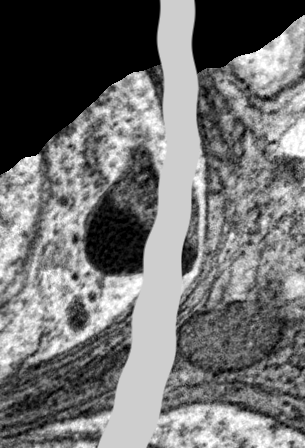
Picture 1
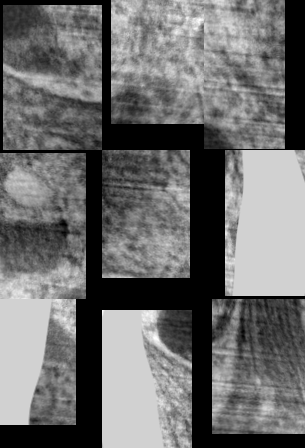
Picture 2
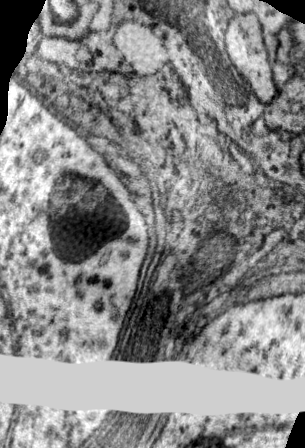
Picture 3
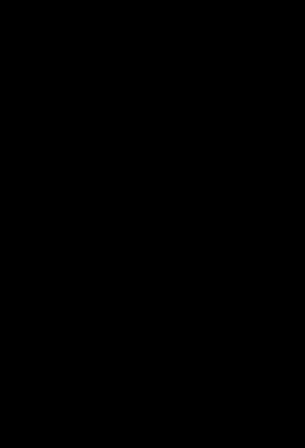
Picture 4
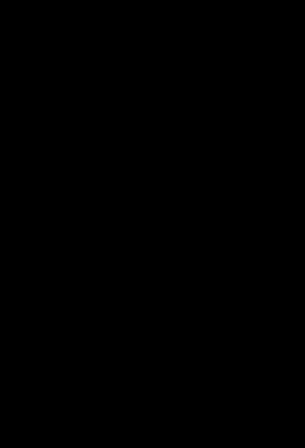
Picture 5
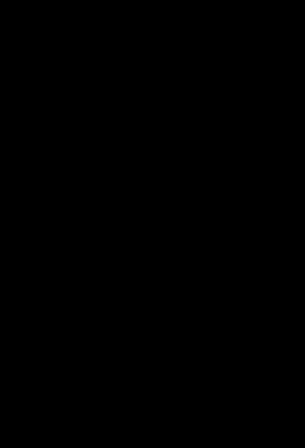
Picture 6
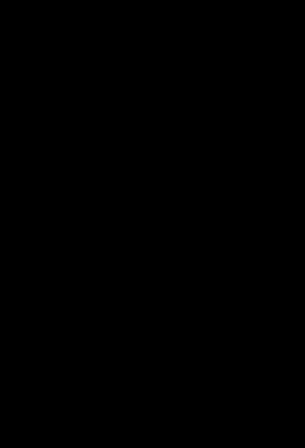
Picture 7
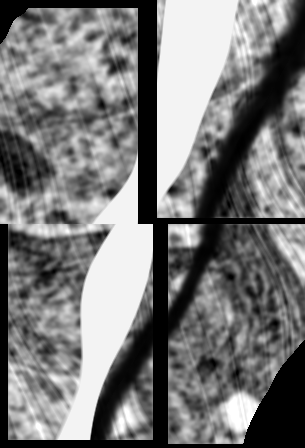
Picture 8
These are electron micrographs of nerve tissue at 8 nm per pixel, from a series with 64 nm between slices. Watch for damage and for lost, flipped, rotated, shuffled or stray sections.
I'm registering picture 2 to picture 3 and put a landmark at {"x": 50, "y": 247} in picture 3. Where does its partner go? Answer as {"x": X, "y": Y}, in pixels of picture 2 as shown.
{"x": 216, "y": 134}

